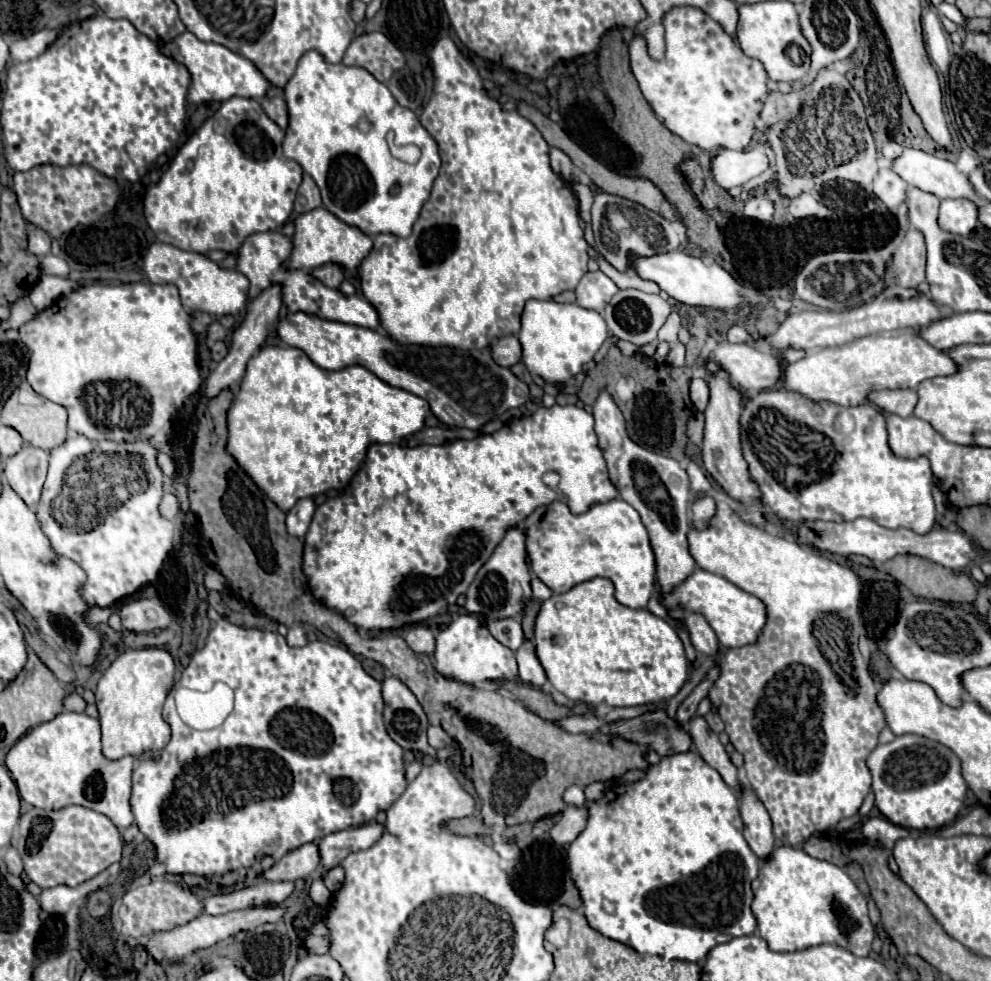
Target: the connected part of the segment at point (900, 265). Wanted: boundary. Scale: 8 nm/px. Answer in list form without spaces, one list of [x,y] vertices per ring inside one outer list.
[[[910,229],[894,253],[894,267],[900,287],[918,287],[924,281],[926,245],[920,231]]]

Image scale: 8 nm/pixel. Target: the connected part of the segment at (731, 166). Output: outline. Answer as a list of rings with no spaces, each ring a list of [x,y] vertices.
[[[720,149],[710,159],[710,169],[714,175],[714,181],[722,189],[732,189],[738,187],[750,177],[758,177],[770,167],[770,157],[760,149],[744,149],[744,151],[734,151],[734,149]]]

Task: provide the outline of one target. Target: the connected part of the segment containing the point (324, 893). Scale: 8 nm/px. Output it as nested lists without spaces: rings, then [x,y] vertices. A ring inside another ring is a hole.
[[[316,877],[316,879],[311,882],[309,896],[316,905],[317,900],[329,900],[330,894],[321,877]]]

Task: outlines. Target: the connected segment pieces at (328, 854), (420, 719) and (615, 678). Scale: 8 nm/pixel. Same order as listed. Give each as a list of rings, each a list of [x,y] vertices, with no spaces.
[[[376,821],[368,823],[368,825],[360,825],[360,827],[352,827],[352,829],[342,829],[340,833],[330,833],[328,837],[322,837],[318,841],[318,849],[320,849],[320,871],[328,871],[334,865],[338,865],[346,855],[360,851],[360,849],[368,849],[370,845],[374,845],[384,833],[384,827]]]
[[[386,677],[382,683],[384,695],[384,725],[388,735],[404,749],[412,753],[430,753],[426,739],[428,719],[414,697],[414,693],[396,677]]]
[[[594,577],[542,601],[534,623],[536,657],[548,681],[572,701],[636,707],[668,701],[688,679],[678,633],[648,609],[630,609],[614,597],[612,581]]]

